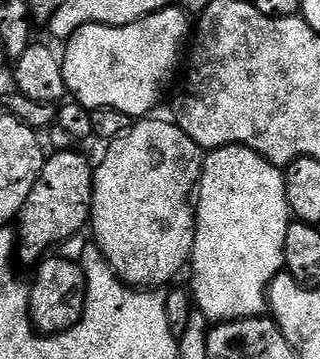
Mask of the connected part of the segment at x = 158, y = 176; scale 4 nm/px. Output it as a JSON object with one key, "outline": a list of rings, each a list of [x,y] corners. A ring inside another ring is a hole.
{"outline":[[[146,117],[140,121],[134,122],[131,130],[119,139],[112,140],[108,144],[109,152],[105,155],[105,160],[96,164],[93,172],[93,214],[91,216],[91,232],[95,245],[101,250],[101,259],[111,265],[111,269],[117,276],[133,289],[161,289],[164,283],[169,283],[181,270],[190,266],[193,258],[193,246],[195,245],[195,233],[197,232],[197,216],[195,214],[194,204],[191,202],[191,196],[195,188],[201,181],[201,164],[203,162],[202,148],[190,135],[178,127],[176,122],[165,119],[153,119],[157,117]]]}

